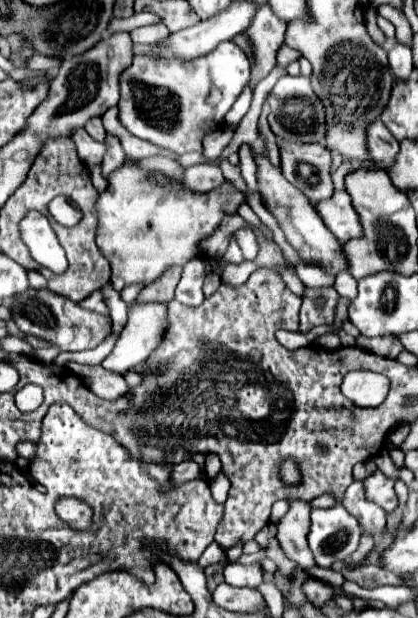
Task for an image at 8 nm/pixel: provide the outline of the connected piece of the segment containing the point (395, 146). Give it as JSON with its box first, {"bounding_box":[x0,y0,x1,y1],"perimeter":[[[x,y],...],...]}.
{"bounding_box":[367,120,399,166],"perimeter":[[[381,120],[369,126],[367,146],[369,146],[369,156],[383,162],[385,166],[393,166],[399,154],[399,142],[393,138],[393,134],[387,130],[387,126]]]}

